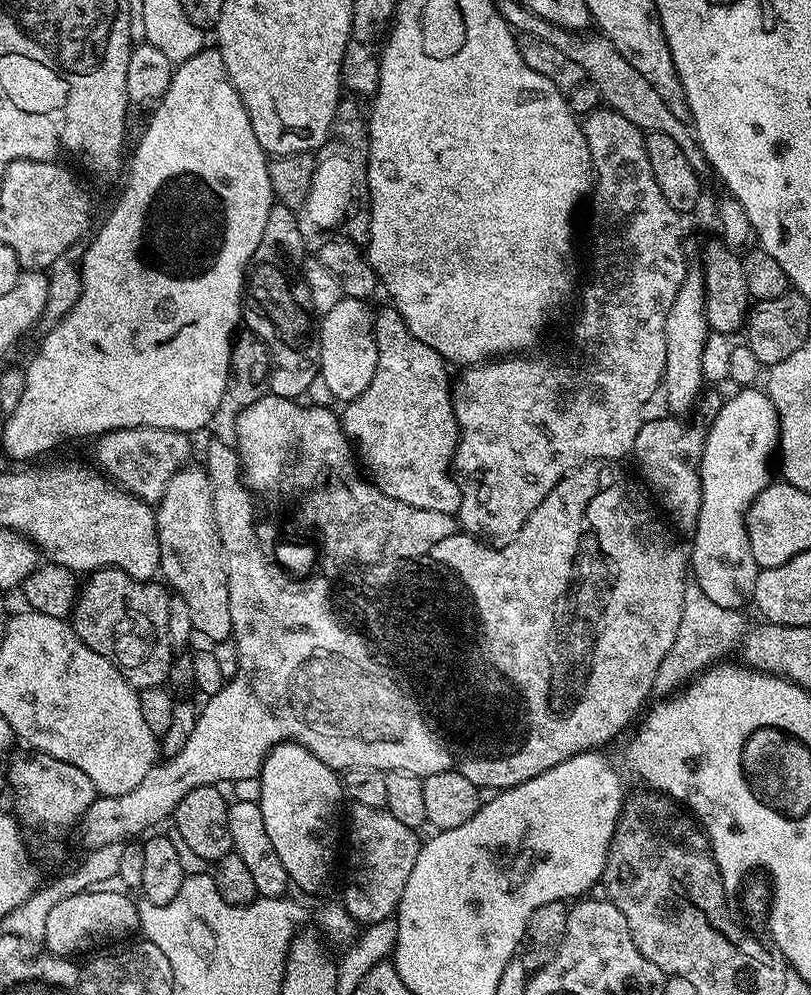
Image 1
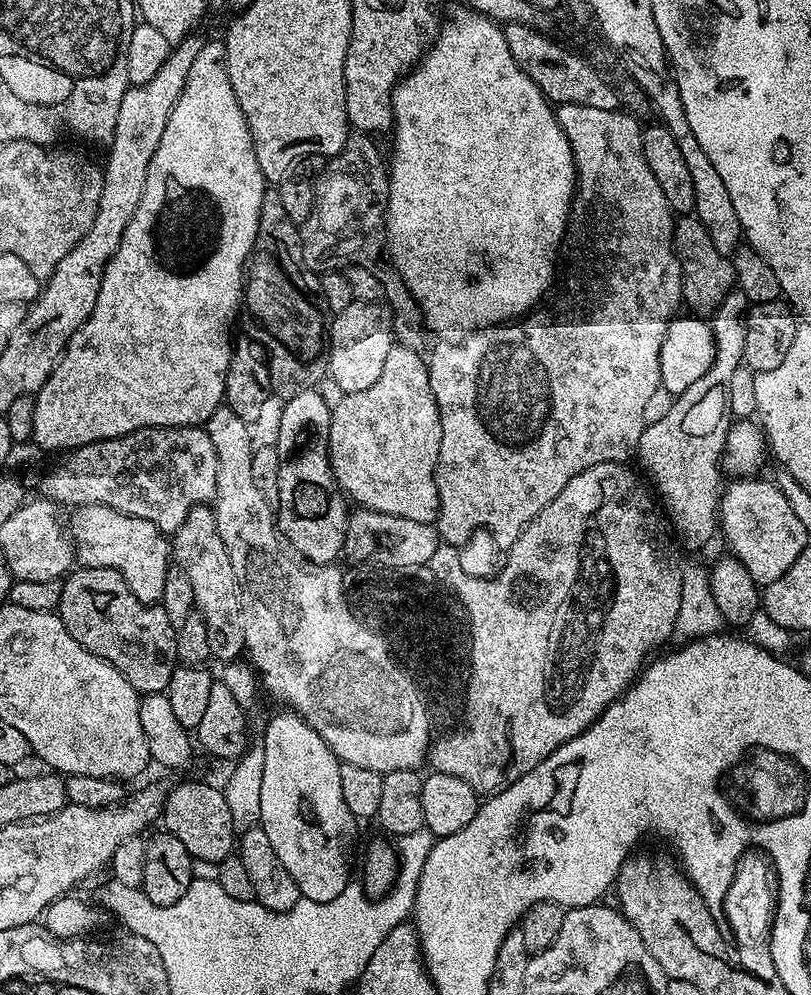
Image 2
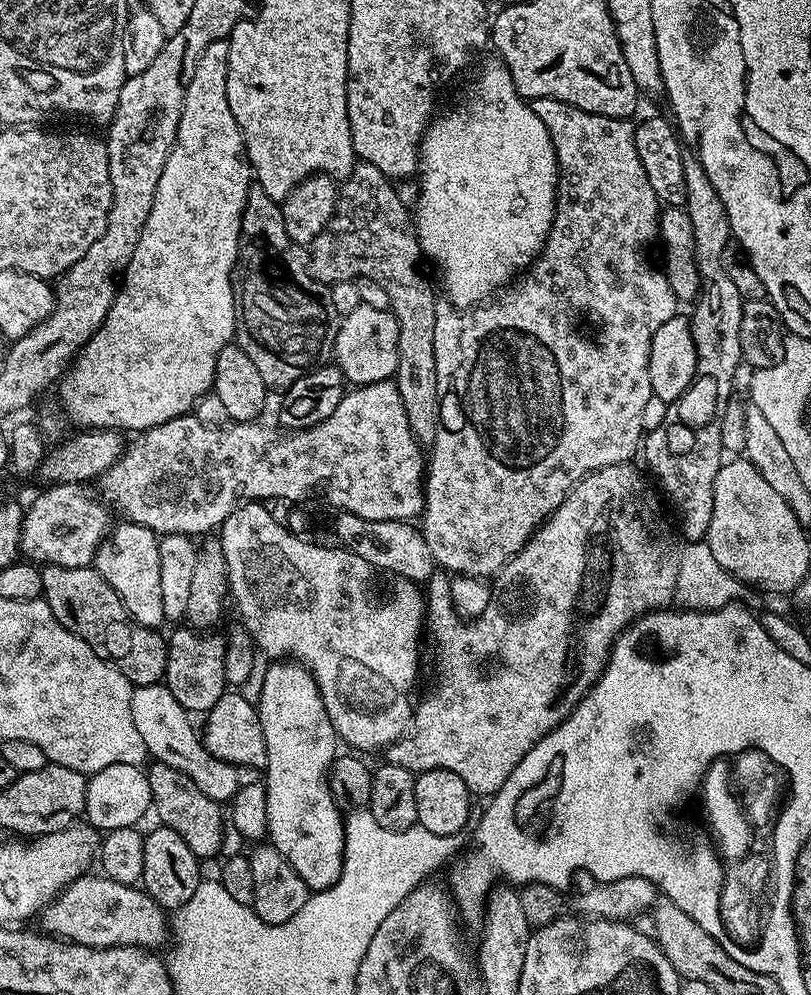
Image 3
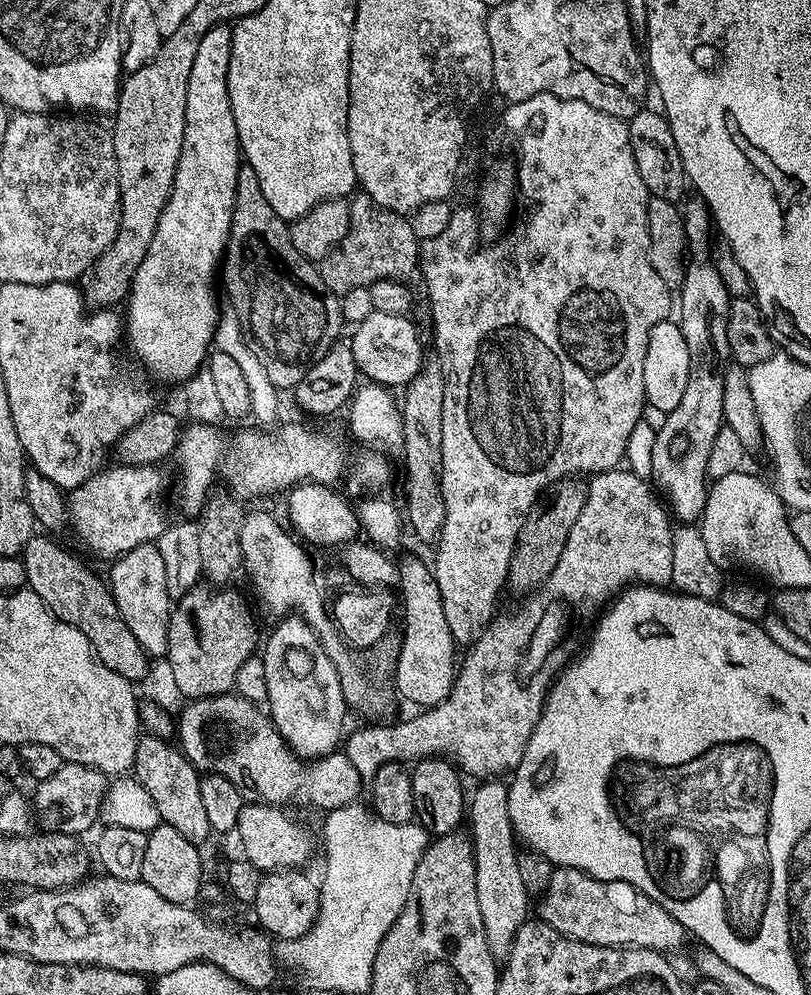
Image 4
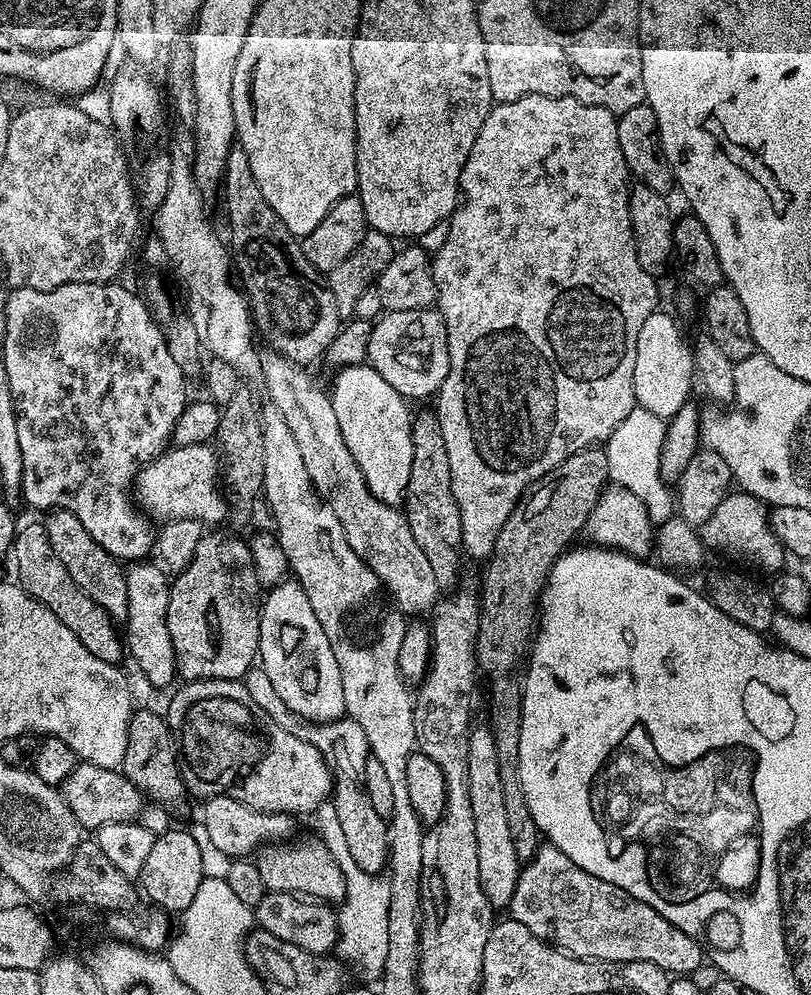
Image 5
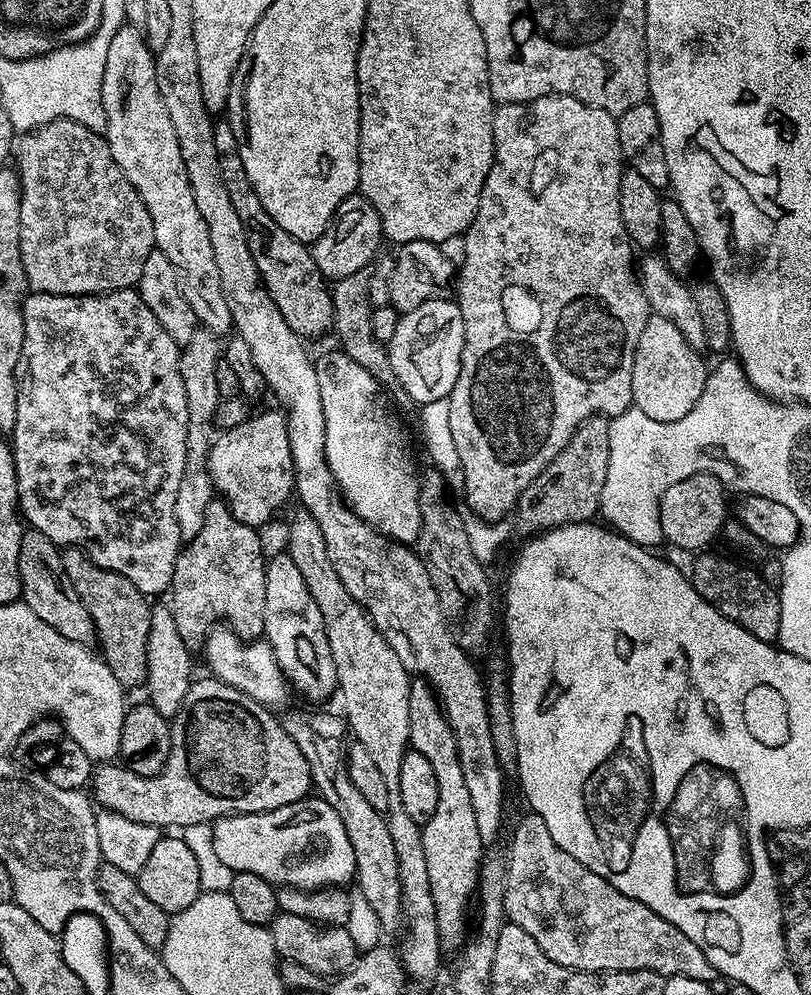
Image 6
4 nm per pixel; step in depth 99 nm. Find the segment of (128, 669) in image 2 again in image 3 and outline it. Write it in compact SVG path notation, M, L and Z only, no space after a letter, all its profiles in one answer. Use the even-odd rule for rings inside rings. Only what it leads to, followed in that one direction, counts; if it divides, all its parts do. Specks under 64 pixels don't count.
M49 564L41 567L40 573L44 591L42 599L48 603L50 610L54 610L54 618L58 618L58 622L62 622L66 630L78 634L78 638L82 638L82 642L86 642L86 646L90 646L90 650L98 654L98 658L102 658L107 664L113 664L133 686L159 684L163 681L168 661L167 639L163 635L160 637L161 633L157 629L134 622L114 586L110 586L110 582L106 582L106 578L102 578L102 574L97 572L95 567L67 568Z

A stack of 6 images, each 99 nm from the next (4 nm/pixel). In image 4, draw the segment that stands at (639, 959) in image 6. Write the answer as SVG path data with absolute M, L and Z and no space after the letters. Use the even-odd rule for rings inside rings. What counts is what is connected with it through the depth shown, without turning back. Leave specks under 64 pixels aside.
M557 867L550 878L550 886L546 886L538 904L539 919L558 930L560 936L583 944L607 948L645 948L672 954L686 940L681 924L638 888L621 880L599 880L577 868Z

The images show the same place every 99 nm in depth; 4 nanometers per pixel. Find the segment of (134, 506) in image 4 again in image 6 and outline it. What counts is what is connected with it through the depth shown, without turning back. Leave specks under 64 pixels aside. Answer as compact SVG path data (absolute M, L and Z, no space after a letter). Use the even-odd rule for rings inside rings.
M283 411L260 412L249 415L246 422L233 428L223 429L213 439L207 454L207 472L213 489L222 497L229 512L238 518L238 522L246 522L246 526L260 530L263 524L283 506L294 492L294 473L292 470L292 454L288 437L288 418Z

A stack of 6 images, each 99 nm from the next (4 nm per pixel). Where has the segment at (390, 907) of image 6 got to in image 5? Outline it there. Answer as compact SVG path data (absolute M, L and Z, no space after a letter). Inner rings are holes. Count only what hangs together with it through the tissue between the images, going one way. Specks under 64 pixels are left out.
M259 666L251 668L245 674L242 683L250 698L254 698L255 704L262 706L262 710L266 710L266 714L270 714L270 718L274 718L274 722L282 726L282 730L302 738L302 742L310 742L310 746L314 746L323 754L328 767L332 769L334 781L330 803L336 808L338 823L342 825L342 835L346 837L346 846L350 846L350 856L367 873L383 873L389 863L388 822L385 817L378 814L378 810L374 810L374 806L370 806L370 794L366 794L364 779L366 762L370 759L366 730L362 730L358 722L347 718L334 720L330 724L314 724L294 715L286 706L286 702L278 698L278 690L274 690L269 676Z

